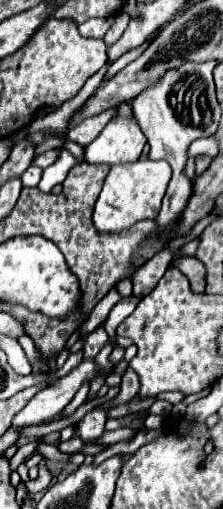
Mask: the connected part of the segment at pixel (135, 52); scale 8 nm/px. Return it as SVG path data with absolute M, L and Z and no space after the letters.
M144 41L140 47L136 47L136 49L132 49L132 51L128 51L128 53L124 53L118 61L114 61L112 65L110 65L110 69L108 69L108 73L106 73L106 77L104 77L104 81L110 77L110 75L116 75L120 69L124 69L130 61L134 61L140 53L144 53L144 49L150 45L150 41Z

